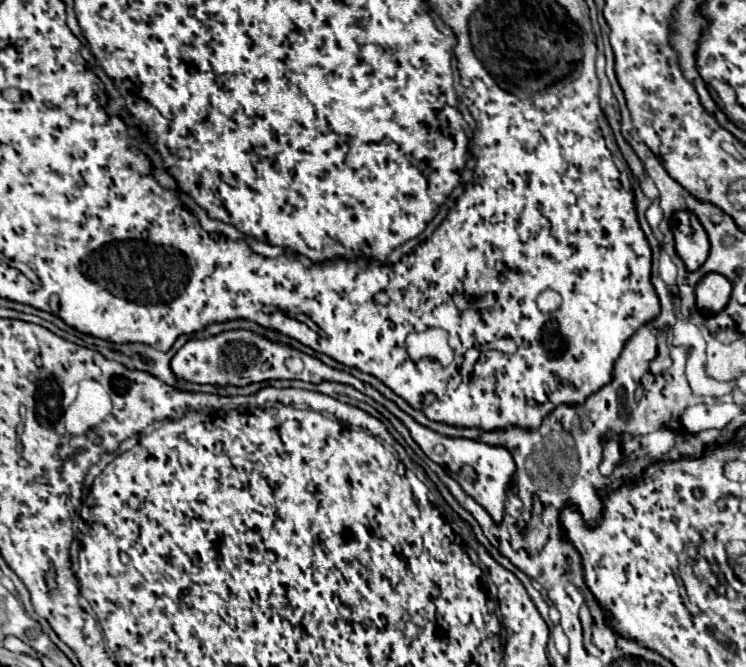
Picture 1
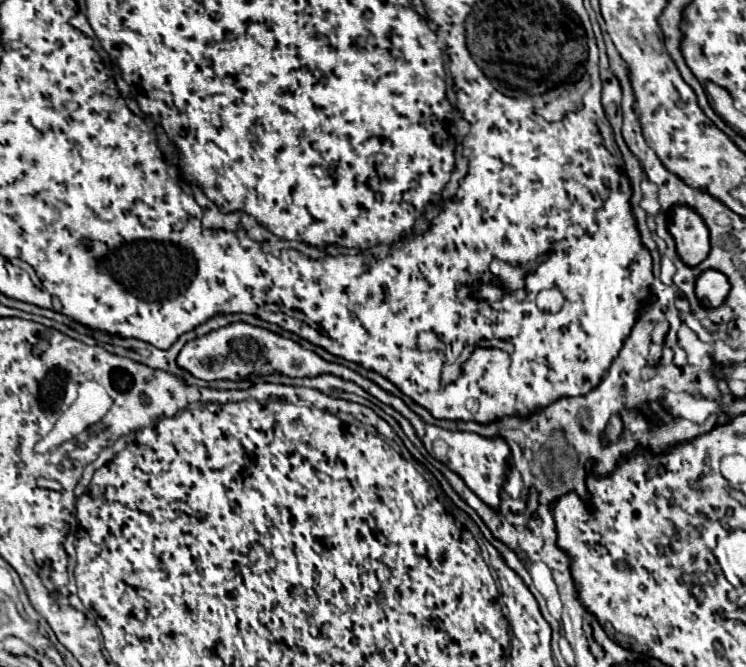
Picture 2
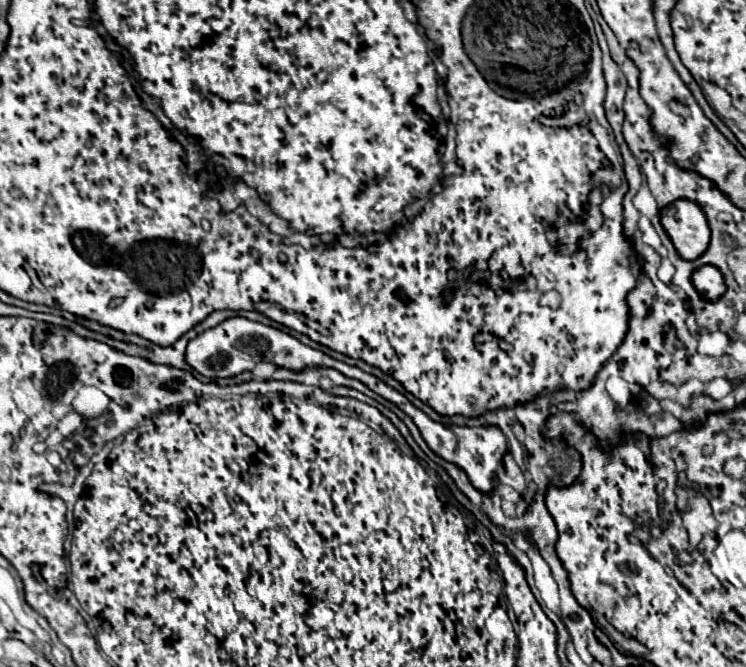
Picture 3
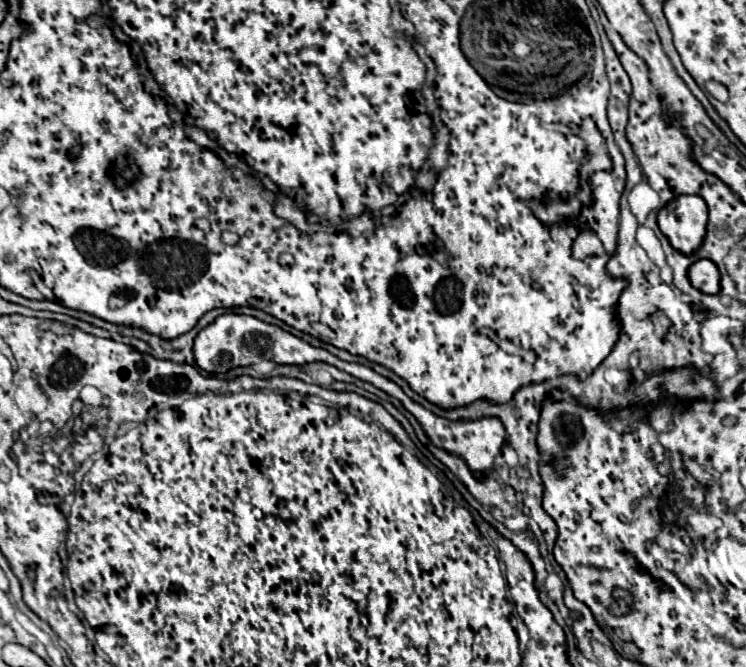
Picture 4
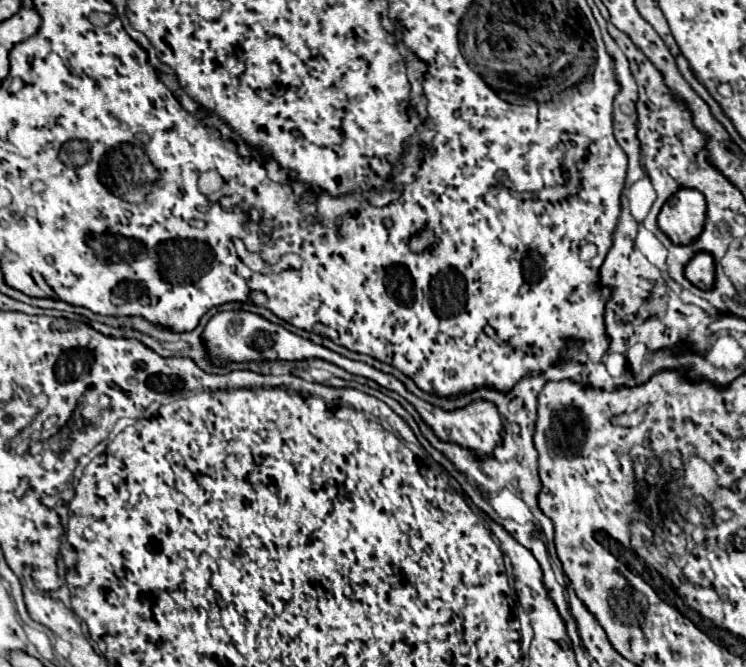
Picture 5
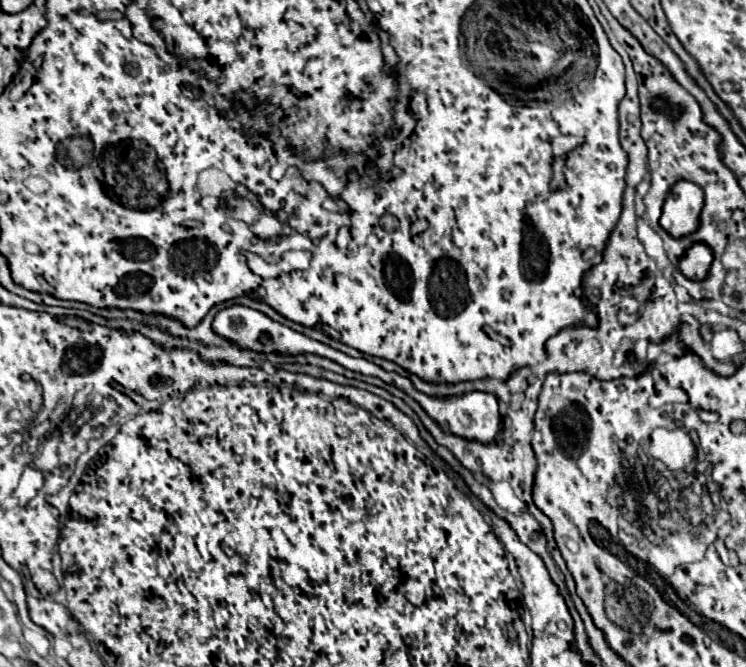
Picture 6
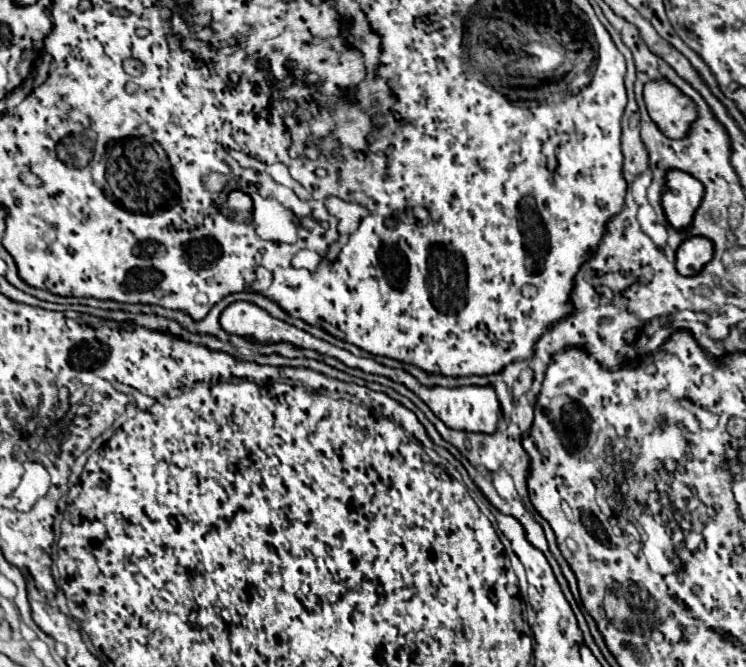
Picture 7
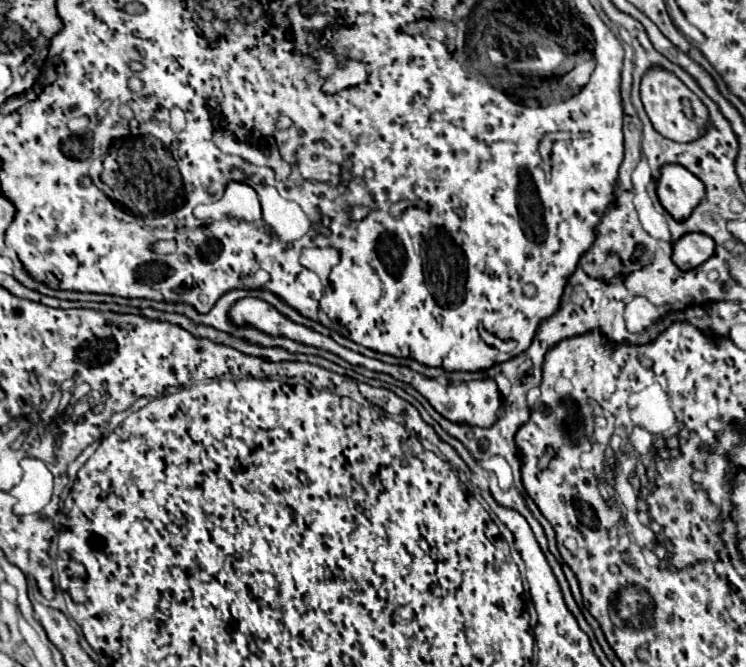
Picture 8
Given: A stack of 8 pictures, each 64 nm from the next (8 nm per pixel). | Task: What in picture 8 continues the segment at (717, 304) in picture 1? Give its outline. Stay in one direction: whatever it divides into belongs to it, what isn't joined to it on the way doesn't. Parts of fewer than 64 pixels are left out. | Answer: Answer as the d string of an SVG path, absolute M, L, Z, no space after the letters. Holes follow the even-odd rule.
M688 232L672 244L672 260L680 270L692 270L714 254L714 240L702 232Z

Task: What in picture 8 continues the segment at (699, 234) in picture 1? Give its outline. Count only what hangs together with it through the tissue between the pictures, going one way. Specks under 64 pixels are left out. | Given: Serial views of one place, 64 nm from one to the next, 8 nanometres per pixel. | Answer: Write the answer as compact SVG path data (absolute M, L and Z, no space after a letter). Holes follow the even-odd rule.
M666 164L660 170L656 192L658 192L660 204L676 220L684 220L692 214L692 210L704 198L704 184L684 166Z

